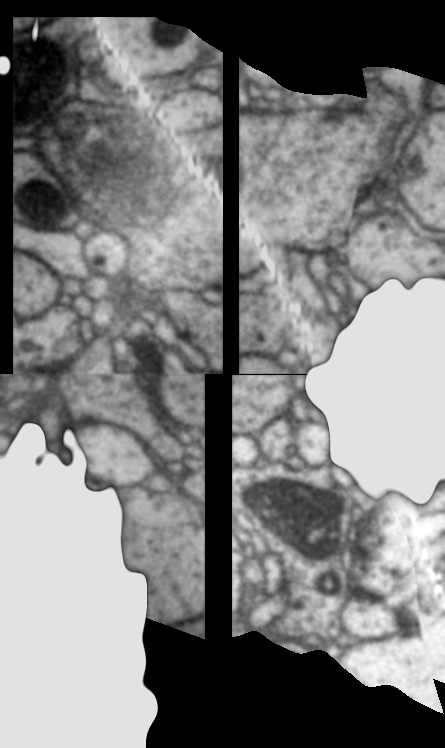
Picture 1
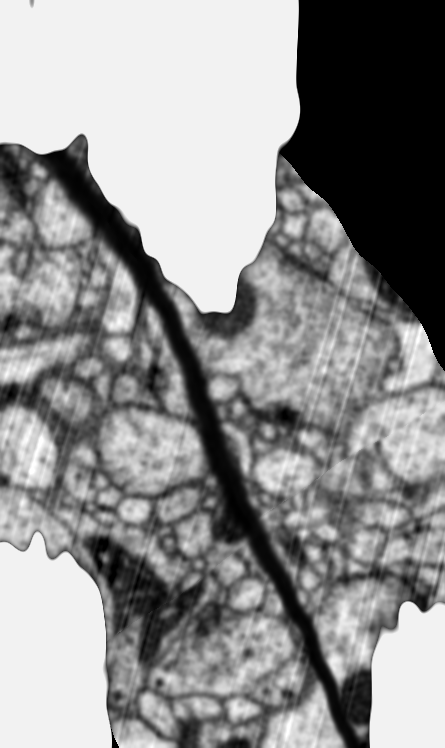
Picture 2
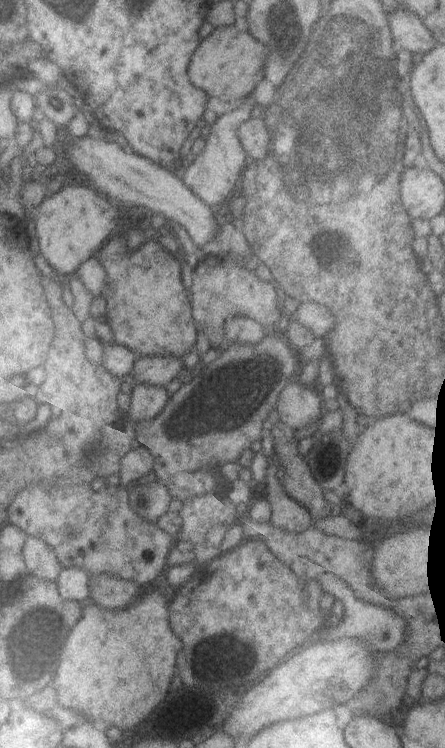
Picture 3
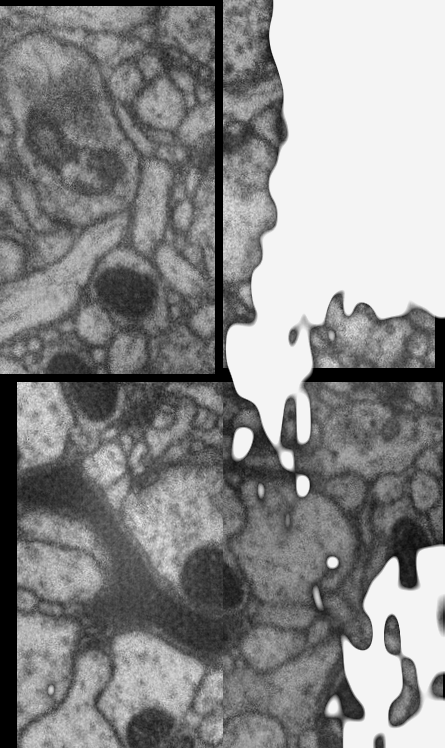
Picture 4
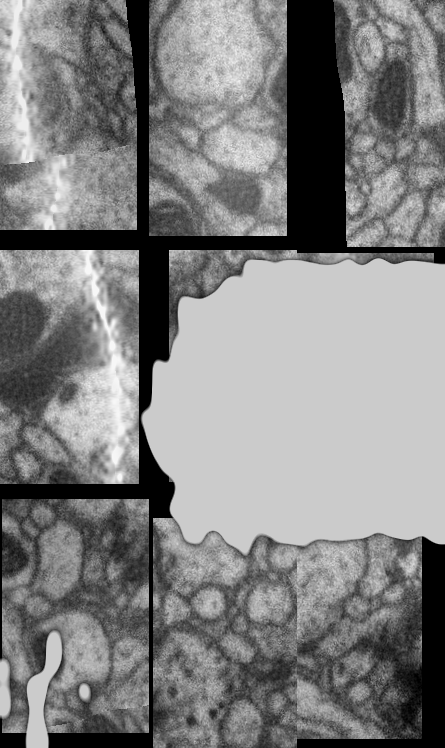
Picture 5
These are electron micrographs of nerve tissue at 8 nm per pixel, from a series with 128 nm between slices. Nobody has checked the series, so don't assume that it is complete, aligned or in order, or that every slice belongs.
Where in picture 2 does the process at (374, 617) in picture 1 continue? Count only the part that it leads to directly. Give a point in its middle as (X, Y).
(154, 709)

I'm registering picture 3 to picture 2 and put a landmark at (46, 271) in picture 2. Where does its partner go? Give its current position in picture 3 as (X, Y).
(167, 109)

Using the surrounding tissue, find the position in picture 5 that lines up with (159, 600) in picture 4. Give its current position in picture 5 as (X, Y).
(66, 339)

